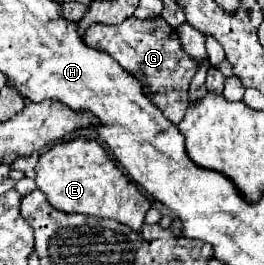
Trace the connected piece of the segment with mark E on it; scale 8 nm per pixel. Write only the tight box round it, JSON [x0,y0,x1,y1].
[36,137,150,231]

